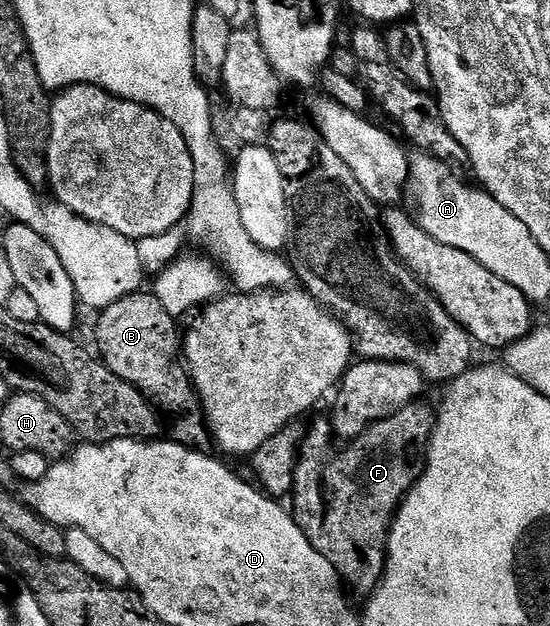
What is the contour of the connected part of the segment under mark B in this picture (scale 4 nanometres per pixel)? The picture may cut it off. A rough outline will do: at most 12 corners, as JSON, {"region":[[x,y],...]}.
{"region":[[153,293],[98,312],[98,358],[171,422],[213,440],[181,358],[181,327]]}

